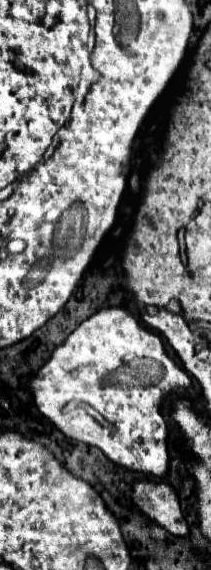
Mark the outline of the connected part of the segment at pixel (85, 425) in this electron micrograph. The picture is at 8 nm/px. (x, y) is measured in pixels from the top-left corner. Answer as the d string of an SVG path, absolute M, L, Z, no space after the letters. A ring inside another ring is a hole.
M122 306L104 308L92 314L88 320L84 320L66 338L66 342L60 344L52 352L50 360L44 364L44 368L40 368L38 376L30 382L30 388L34 394L34 402L38 410L42 412L42 416L46 416L68 438L74 438L88 446L96 446L114 464L126 470L142 472L150 476L168 474L168 464L170 464L170 454L166 448L168 446L168 420L162 414L162 404L168 396L172 396L180 388L190 390L192 380L168 356L162 338L154 334L152 330L144 328L144 324L138 322L130 310ZM122 370L124 370L124 376L128 376L128 380L120 378Z

